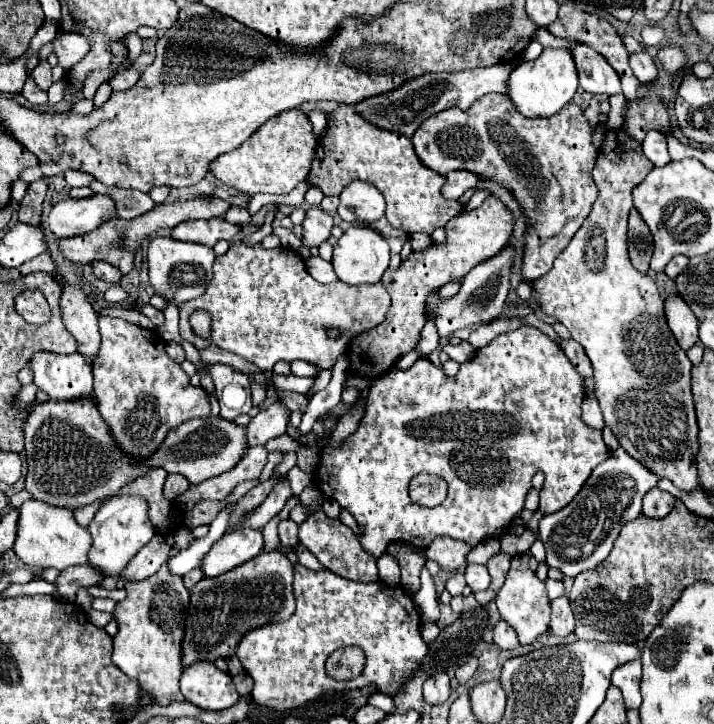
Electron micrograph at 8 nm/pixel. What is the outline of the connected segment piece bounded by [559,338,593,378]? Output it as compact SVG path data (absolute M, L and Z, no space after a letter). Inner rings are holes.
M569 338L569 340L561 340L559 346L561 346L561 350L569 356L569 360L571 360L573 366L575 366L575 370L577 370L583 378L587 378L587 376L593 374L591 360L589 360L589 356L585 354L585 350L581 348L581 344L577 344L573 338Z

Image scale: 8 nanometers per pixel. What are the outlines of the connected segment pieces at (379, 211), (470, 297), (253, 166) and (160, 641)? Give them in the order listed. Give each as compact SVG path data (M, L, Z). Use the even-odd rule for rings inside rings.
M353 182L341 192L341 204L337 214L349 222L375 222L385 212L385 200L377 188L365 182Z
M507 244L493 258L485 260L483 264L477 264L473 268L473 272L469 272L463 278L463 284L461 284L459 292L453 298L443 300L439 296L439 292L435 292L435 290L427 296L425 316L427 316L427 320L435 322L437 332L439 332L441 338L447 338L455 330L461 330L461 328L471 328L475 324L491 322L491 320L495 320L499 316L499 312L505 306L507 292L509 292L509 278L511 278L511 270L513 270L513 260L515 260L515 250Z
M301 108L281 112L267 120L243 146L233 152L221 154L209 166L209 170L227 186L239 188L247 194L289 194L301 180L309 176L311 162L315 160L317 138L313 136L311 122Z
M167 566L147 580L125 584L127 598L117 604L119 632L113 638L113 664L129 678L137 680L143 694L151 696L153 704L169 706L183 702L179 678L183 672L183 636L189 608L189 592L181 576L171 576Z

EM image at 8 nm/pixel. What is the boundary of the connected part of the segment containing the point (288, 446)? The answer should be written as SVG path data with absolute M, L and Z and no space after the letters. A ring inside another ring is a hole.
M283 434L283 436L279 436L279 438L273 438L273 440L269 440L269 442L265 444L265 448L267 448L269 452L273 452L273 450L291 452L291 450L299 450L299 446L301 446L301 442L297 442L297 440L291 438L289 434Z

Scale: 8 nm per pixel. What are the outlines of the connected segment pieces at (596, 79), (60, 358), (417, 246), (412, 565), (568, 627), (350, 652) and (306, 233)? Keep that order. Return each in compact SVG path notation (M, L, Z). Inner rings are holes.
M573 44L569 46L569 52L579 72L579 84L585 92L607 96L621 92L621 80L617 72L601 54L597 54L593 48L585 44Z
M37 352L31 356L29 366L35 386L53 400L75 400L93 392L91 362L79 354Z
M413 234L413 236L409 238L409 244L411 244L411 250L413 250L413 252L421 252L421 250L425 250L425 248L431 246L431 238L427 238L427 236L423 236L423 234Z
M391 544L387 548L387 554L391 554L397 562L399 562L399 568L401 568L401 584L407 586L411 592L417 592L419 590L419 574L425 566L425 552L423 550L417 550L409 544Z
M561 596L551 602L551 626L549 630L555 636L569 636L575 626L575 616L571 612L571 604L567 596Z
M349 646L349 648L347 648L347 658L351 660L353 670L359 674L361 668L365 666L365 652L363 652L359 646Z
M319 208L307 210L307 216L303 220L303 244L309 248L323 244L329 238L331 228L333 228L333 216L329 216Z

